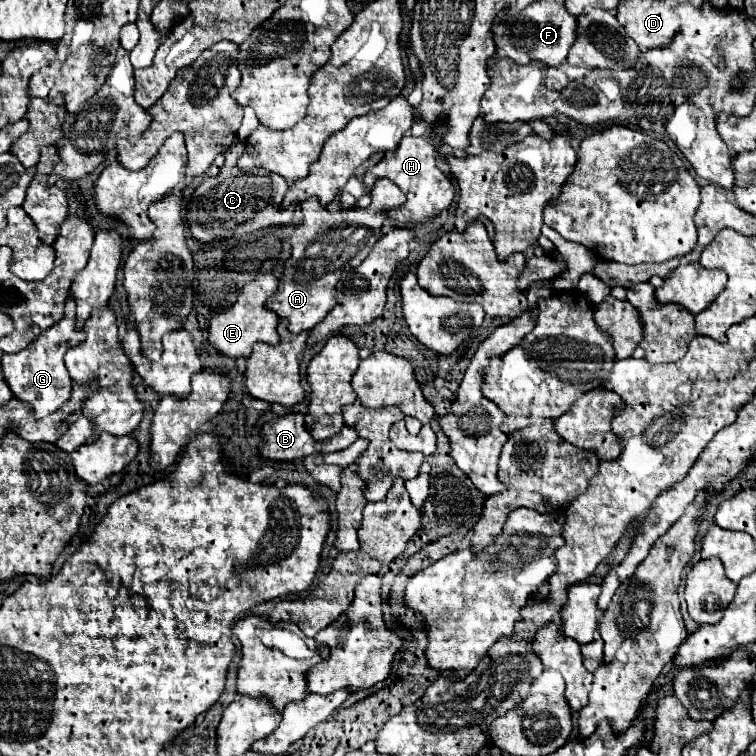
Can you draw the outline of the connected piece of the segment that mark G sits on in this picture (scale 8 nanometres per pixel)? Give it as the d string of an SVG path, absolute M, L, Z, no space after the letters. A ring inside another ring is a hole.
M69 298L65 304L65 316L61 322L57 322L49 330L39 330L37 340L31 342L25 350L21 350L17 354L3 354L3 376L5 376L7 384L11 386L13 396L17 400L23 400L25 404L29 404L31 414L37 420L59 410L71 398L73 382L65 368L63 356L71 346L79 344L81 340L85 340L85 332L75 330L75 302L73 302L73 298Z

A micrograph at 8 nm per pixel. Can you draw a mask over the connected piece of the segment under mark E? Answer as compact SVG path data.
M273 274L257 276L253 282L249 282L241 290L237 302L231 308L219 312L219 316L213 316L209 320L209 328L207 328L209 344L219 354L229 356L229 358L241 358L241 356L247 358L251 354L253 344L265 342L265 344L275 346L279 342L279 336L277 336L277 322L279 322L279 318L275 316L275 312L265 310L265 300L277 290L277 284L279 284L279 280Z

